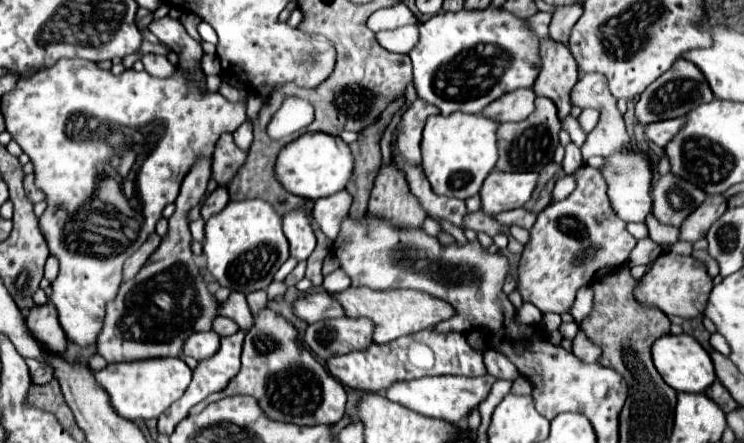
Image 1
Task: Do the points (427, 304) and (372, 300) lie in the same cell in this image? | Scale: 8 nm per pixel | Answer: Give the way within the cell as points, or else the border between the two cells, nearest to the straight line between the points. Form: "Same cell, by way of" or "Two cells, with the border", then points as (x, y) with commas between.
Same cell, by way of (399, 307)

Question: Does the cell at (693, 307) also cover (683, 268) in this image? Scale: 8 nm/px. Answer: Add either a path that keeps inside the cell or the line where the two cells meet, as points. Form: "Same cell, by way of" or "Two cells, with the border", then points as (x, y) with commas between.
Same cell, by way of (683, 290)

